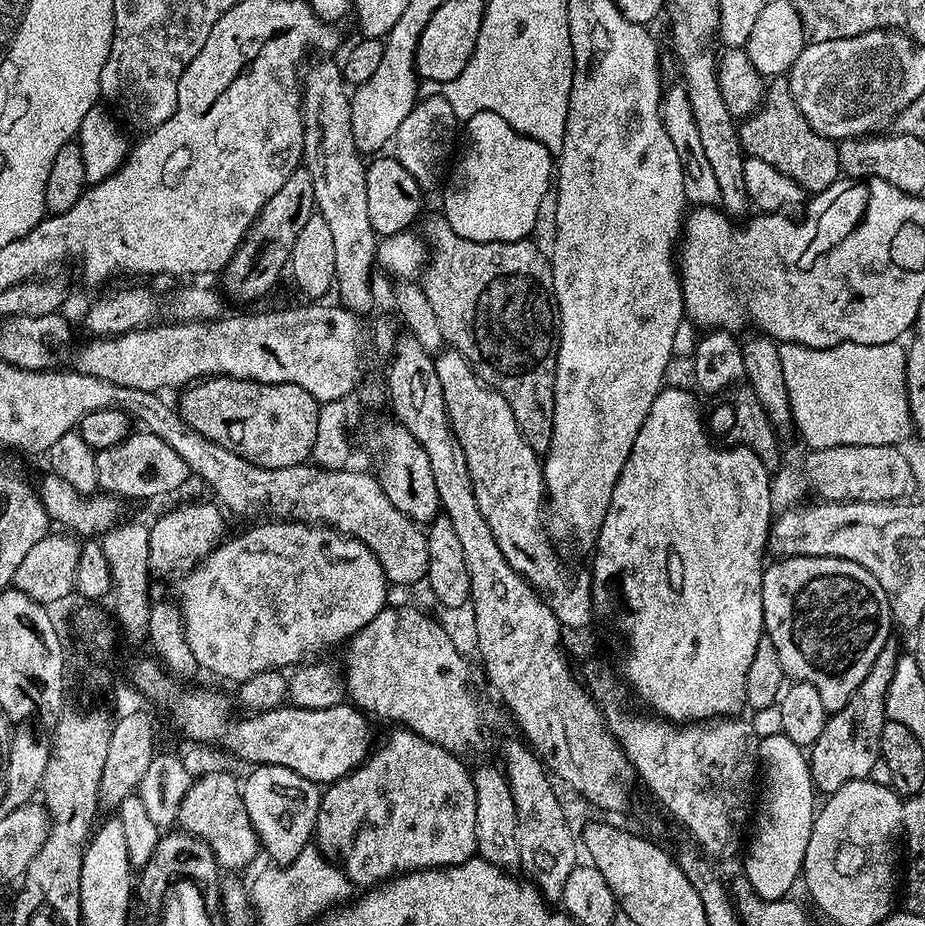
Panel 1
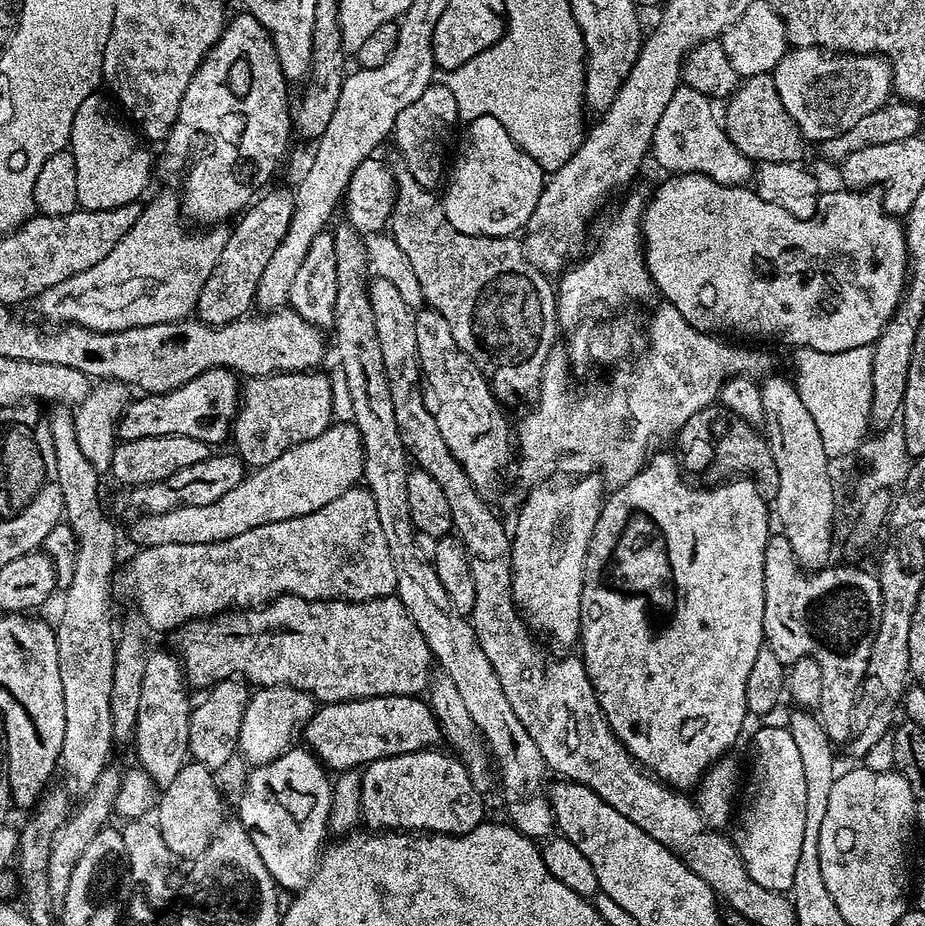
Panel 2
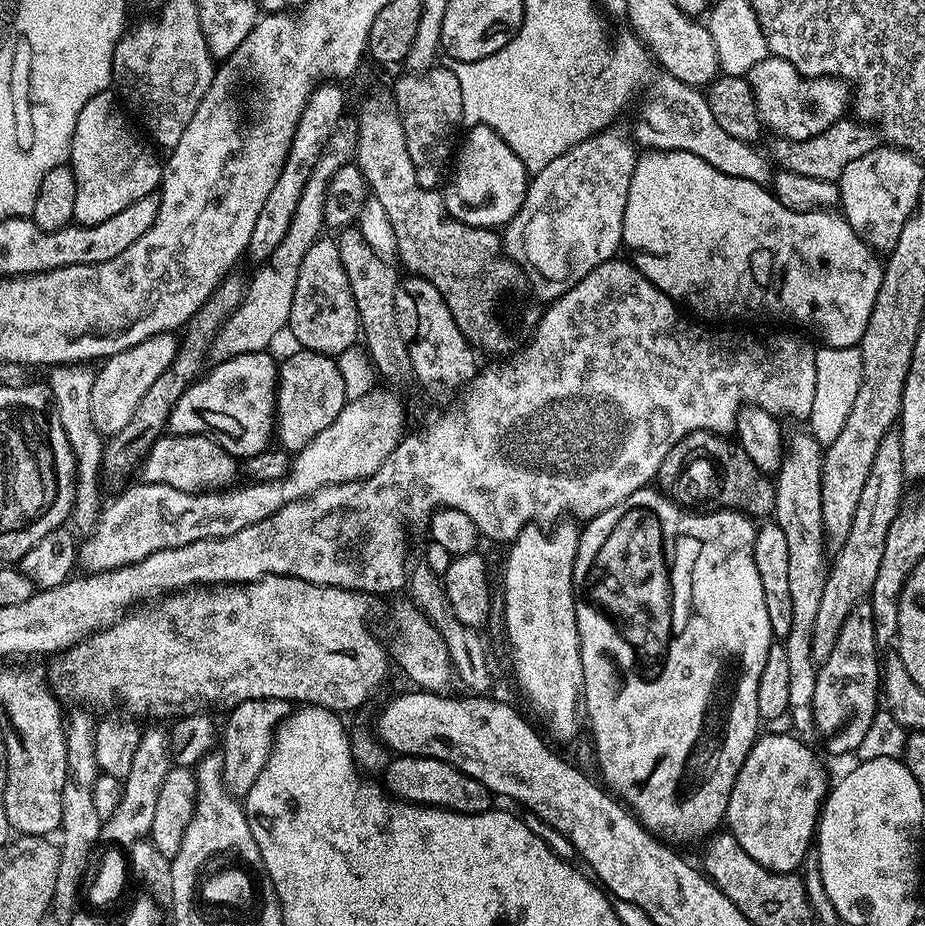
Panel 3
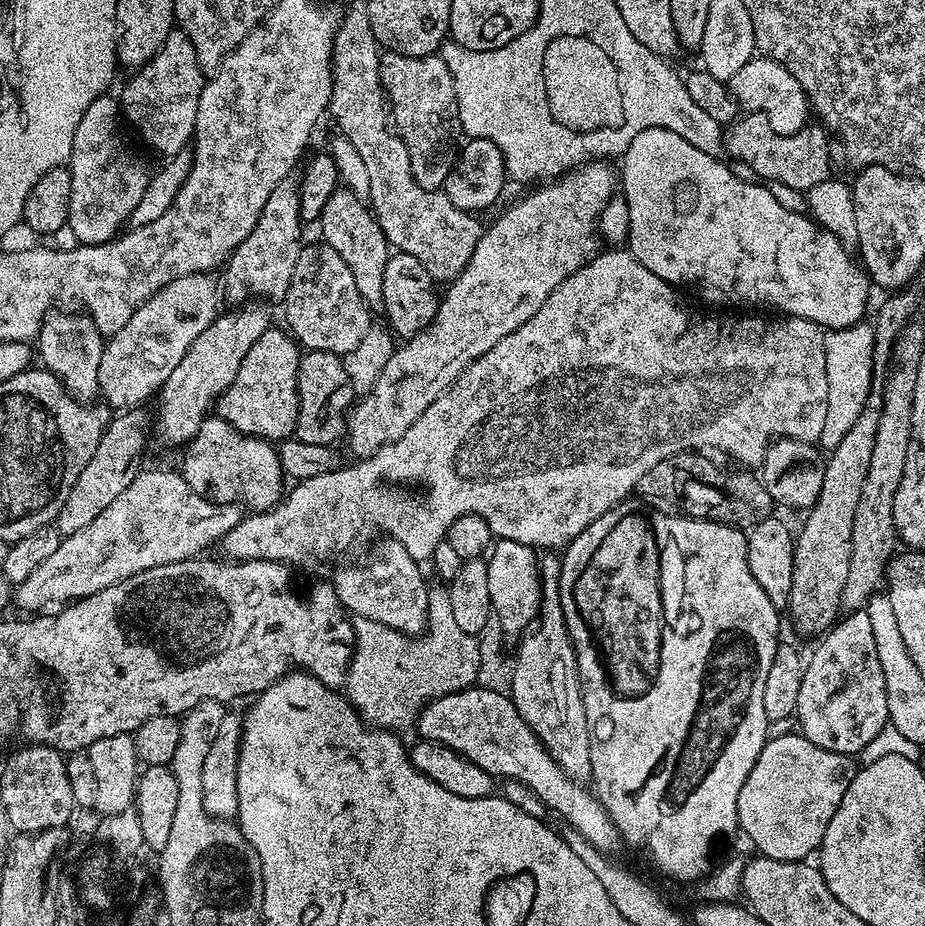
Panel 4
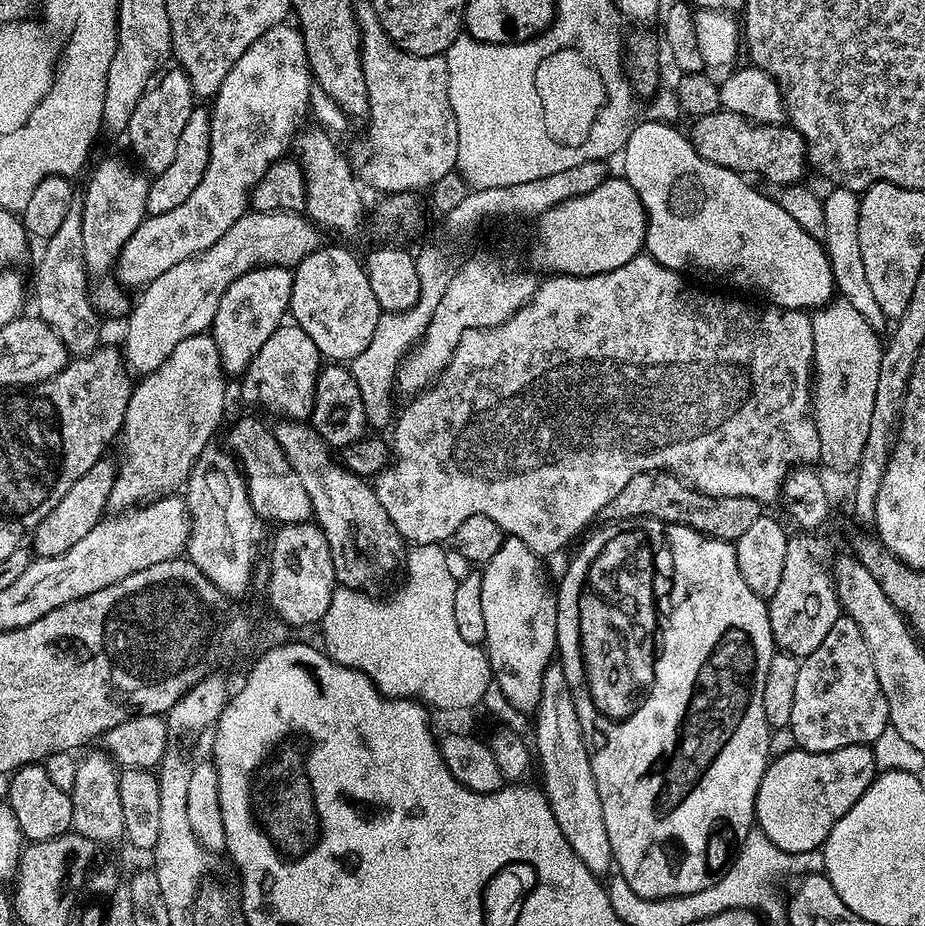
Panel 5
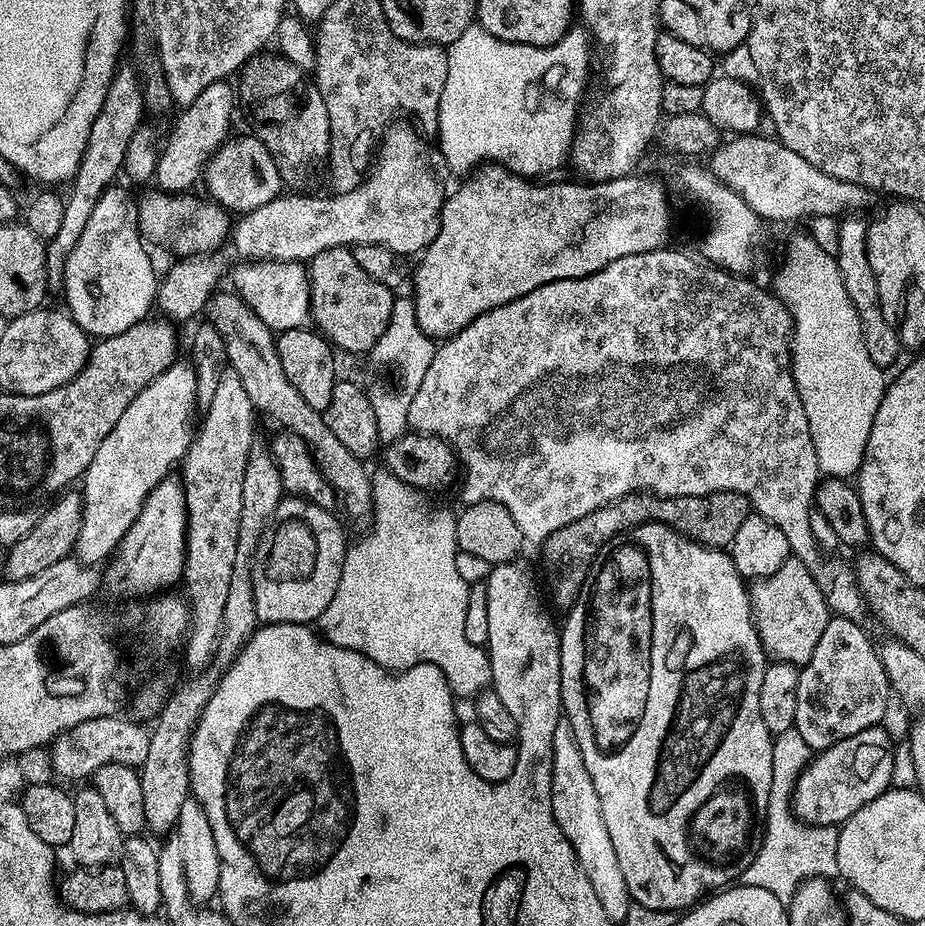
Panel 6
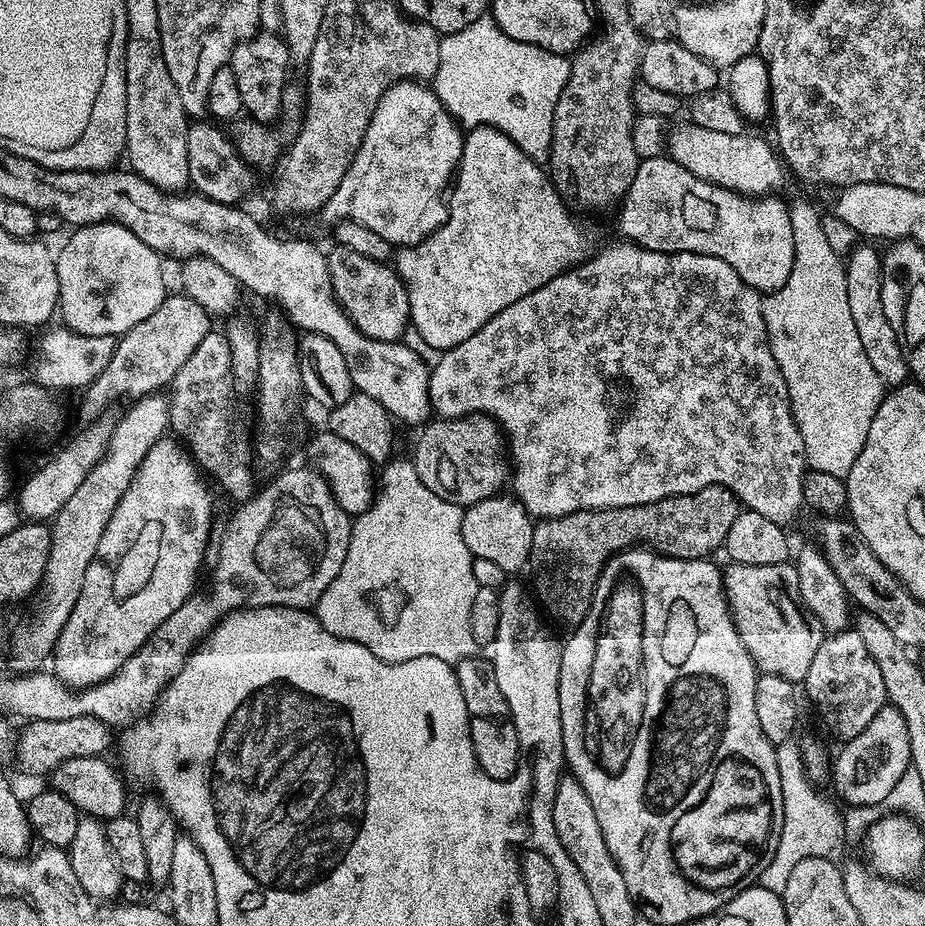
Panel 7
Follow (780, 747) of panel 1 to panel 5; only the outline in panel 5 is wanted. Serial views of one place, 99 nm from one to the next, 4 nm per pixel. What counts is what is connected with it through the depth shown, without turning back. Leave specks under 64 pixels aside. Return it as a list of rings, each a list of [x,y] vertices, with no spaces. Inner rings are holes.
[[[867,744],[846,746],[842,750],[834,750],[833,752],[806,752],[798,747],[793,748],[790,752],[781,752],[769,763],[768,769],[762,774],[762,782],[758,786],[758,794],[756,795],[755,823],[758,825],[759,831],[764,832],[766,838],[770,838],[770,842],[774,842],[774,846],[778,846],[778,850],[815,852],[823,845],[825,838],[830,834],[830,830],[834,830],[838,818],[842,818],[842,814],[846,814],[846,810],[850,810],[850,806],[854,806],[854,802],[858,802],[858,798],[862,798],[862,794],[866,794],[866,790],[872,785],[872,781],[876,779],[877,775],[876,753]]]

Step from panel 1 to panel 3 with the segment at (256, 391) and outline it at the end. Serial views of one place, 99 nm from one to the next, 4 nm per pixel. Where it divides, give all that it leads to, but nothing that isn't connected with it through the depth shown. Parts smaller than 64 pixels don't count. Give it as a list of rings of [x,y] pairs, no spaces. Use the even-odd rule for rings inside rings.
[[[295,351],[279,361],[274,405],[274,436],[279,447],[289,454],[301,452],[315,436],[322,434],[346,403],[337,361],[317,352]]]

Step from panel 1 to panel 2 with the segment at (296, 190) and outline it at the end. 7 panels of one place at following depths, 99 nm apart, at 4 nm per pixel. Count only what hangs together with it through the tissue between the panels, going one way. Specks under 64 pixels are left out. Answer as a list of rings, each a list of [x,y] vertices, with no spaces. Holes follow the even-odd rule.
[[[275,188],[265,191],[239,217],[236,229],[231,229],[220,255],[220,263],[216,265],[196,299],[194,312],[203,324],[232,324],[235,320],[245,319],[251,313],[248,311],[254,308],[260,283],[266,274],[266,264],[270,262],[270,258],[274,258],[274,250],[282,246],[295,210],[295,195],[284,188]]]

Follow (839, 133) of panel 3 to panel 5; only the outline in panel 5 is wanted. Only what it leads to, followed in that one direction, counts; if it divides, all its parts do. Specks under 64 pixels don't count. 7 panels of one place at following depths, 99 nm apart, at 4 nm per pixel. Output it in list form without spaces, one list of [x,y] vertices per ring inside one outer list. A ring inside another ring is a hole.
[[[721,110],[695,117],[693,124],[696,125],[690,131],[690,139],[694,150],[698,150],[706,162],[714,162],[714,166],[741,174],[757,172],[772,186],[801,183],[805,179],[804,171],[809,171],[808,151],[802,134],[787,123],[755,124],[738,114]]]

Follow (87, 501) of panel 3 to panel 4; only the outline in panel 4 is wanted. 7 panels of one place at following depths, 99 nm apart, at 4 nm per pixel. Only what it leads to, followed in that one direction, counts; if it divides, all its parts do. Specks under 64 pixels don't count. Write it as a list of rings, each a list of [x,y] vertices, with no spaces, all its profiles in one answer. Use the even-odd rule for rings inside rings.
[[[56,310],[44,317],[44,324],[40,327],[38,360],[64,383],[64,388],[75,400],[92,402],[97,399],[100,390],[98,366],[102,366],[105,343],[105,337],[101,336],[91,316],[63,316]]]

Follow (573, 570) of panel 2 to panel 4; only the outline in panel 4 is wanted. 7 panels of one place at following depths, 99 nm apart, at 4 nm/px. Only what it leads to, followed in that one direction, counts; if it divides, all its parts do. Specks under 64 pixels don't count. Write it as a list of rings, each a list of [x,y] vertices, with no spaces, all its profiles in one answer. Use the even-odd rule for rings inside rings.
[[[556,554],[539,557],[540,613],[534,627],[520,640],[525,639],[516,652],[516,660],[514,656],[510,695],[518,714],[522,714],[526,726],[534,730],[554,762],[558,762],[558,766],[562,766],[572,780],[584,782],[592,775],[590,734],[586,726],[578,662],[560,601],[560,561],[561,557]]]

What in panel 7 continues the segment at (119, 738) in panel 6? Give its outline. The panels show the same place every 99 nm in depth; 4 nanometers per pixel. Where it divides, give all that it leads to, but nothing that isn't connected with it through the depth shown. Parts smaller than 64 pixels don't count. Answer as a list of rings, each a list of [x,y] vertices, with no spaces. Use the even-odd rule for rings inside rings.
[[[94,716],[70,718],[69,721],[29,720],[19,729],[15,763],[32,776],[50,774],[70,758],[104,756],[108,748],[110,728]]]

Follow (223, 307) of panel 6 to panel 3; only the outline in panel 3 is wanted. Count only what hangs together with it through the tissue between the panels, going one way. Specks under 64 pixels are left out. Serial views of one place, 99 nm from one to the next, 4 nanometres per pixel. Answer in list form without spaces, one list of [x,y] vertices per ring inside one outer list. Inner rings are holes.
[[[411,599],[396,600],[392,604],[392,644],[390,640],[390,656],[396,664],[413,680],[415,687],[422,692],[438,692],[447,693],[448,688],[454,684],[454,673],[452,670],[452,659],[446,650],[446,642],[442,638],[442,634],[438,634],[438,630],[426,618],[426,614],[422,614],[422,610],[412,603]]]

